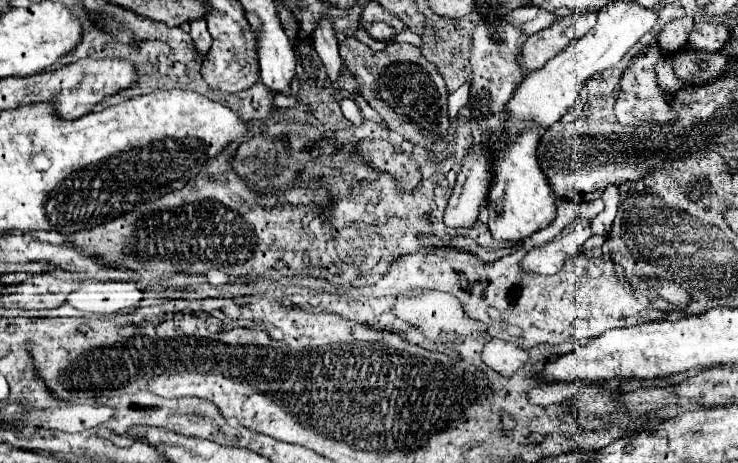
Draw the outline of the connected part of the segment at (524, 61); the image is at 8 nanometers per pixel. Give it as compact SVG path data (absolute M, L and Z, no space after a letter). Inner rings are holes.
M569 14L557 18L555 24L527 38L519 52L519 64L525 70L541 68L553 54L565 50L575 38L585 36L595 26L595 22L595 14Z

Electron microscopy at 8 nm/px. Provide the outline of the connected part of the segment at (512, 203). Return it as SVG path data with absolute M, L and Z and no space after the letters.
M531 126L525 130L515 144L501 146L495 160L495 180L489 190L489 232L499 242L523 242L535 232L547 228L555 220L553 190L549 188L539 164L537 164L537 144L543 130Z

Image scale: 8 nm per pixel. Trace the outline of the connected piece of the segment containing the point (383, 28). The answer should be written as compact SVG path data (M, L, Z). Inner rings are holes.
M375 22L375 24L367 24L367 32L379 42L387 42L391 38L391 34L393 34L393 28L389 28L383 22Z

